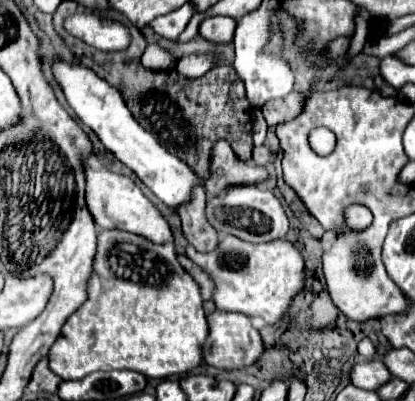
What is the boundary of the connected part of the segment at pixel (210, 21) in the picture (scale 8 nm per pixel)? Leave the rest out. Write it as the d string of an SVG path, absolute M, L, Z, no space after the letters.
M208 16L200 22L198 34L212 44L230 44L234 38L236 20L230 16Z

